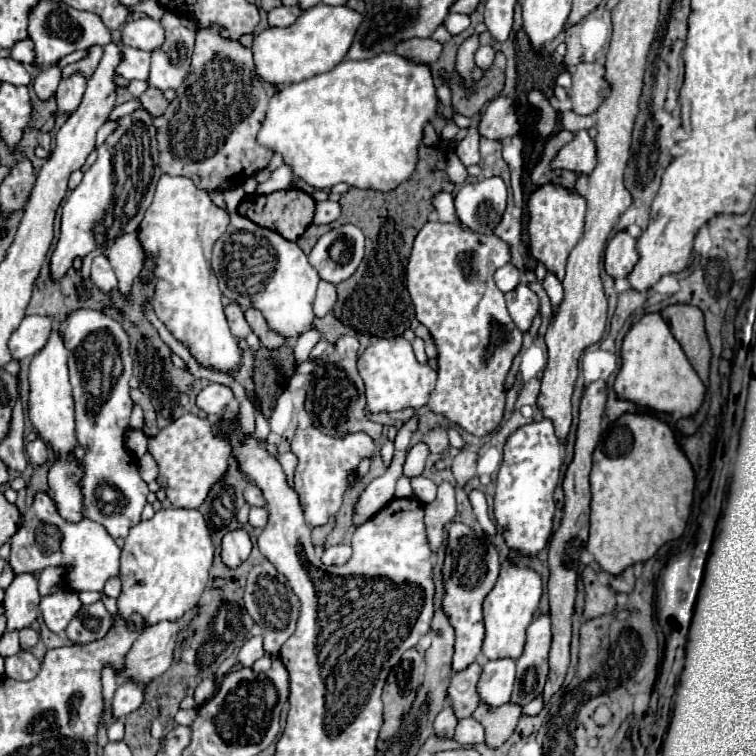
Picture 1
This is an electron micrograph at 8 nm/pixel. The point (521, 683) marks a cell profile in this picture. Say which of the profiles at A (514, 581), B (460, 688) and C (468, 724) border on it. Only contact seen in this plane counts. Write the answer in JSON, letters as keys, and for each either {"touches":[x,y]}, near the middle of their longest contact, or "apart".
{"A":{"touches":[525,637]},"B":"apart","C":"apart"}

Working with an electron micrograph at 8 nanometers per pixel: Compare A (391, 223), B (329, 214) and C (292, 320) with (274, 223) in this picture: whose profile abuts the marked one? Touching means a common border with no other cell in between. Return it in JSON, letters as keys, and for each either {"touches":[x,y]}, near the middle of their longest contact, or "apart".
{"A":{"touches":[303,232]},"B":{"touches":[314,213]},"C":{"touches":[266,228]}}

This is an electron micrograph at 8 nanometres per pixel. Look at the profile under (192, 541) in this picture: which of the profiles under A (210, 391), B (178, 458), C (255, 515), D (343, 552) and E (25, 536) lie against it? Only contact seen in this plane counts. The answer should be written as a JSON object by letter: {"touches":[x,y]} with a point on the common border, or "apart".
{"A":"apart","B":{"touches":[183,508]},"C":"apart","D":"apart","E":{"touches":[119,561]}}

